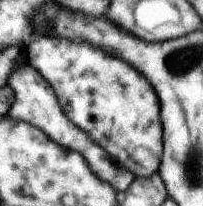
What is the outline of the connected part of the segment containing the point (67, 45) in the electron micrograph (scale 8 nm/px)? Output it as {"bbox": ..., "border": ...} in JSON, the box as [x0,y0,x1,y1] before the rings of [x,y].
{"bbox":[29,37,164,178],"border":[[[35,37],[29,44],[29,57],[33,57],[33,65],[30,66],[52,85],[63,113],[97,145],[105,149],[117,165],[129,170],[135,178],[158,173],[164,140],[159,113],[160,101],[153,86],[142,73],[121,58],[109,55],[87,42]]]}

